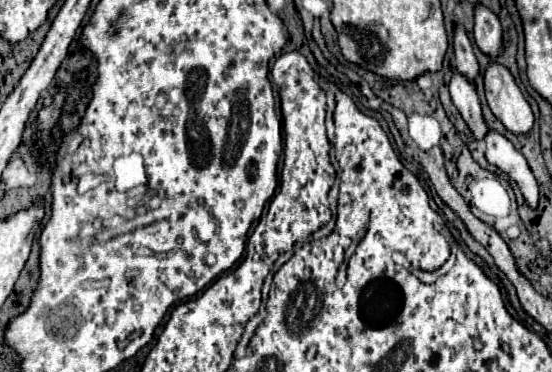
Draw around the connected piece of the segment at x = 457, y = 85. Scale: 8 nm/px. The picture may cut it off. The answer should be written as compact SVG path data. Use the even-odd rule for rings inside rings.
M454 71L448 87L450 87L452 103L456 105L456 109L468 123L468 127L472 129L474 137L478 141L482 141L484 135L488 133L488 125L482 119L482 109L480 109L480 101L478 101L476 89L474 89L474 83L470 83L462 73Z

